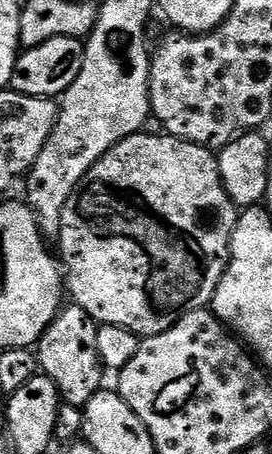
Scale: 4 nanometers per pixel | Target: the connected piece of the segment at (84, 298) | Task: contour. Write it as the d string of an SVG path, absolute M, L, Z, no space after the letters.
M167 134L127 136L126 139L111 148L87 172L82 178L82 182L74 190L74 194L70 194L70 198L62 210L58 256L62 261L63 271L66 273L67 295L70 297L71 303L82 306L82 310L86 310L86 314L90 314L90 318L94 318L99 325L122 326L141 338L162 334L166 330L170 330L170 326L177 324L187 312L198 312L211 305L212 295L216 293L218 282L223 278L224 271L228 268L237 215L236 203L232 201L230 194L226 194L226 186L222 182L222 174L220 173L220 162L214 155L213 149L203 148L197 144L180 140L177 136Z

